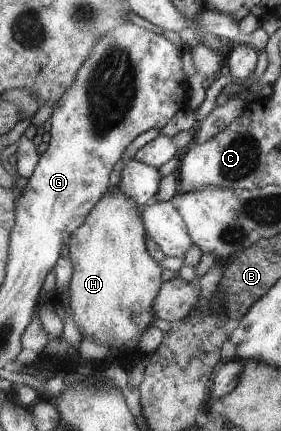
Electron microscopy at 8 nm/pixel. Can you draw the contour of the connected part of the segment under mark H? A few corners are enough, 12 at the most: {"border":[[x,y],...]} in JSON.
{"border":[[108,192],[67,243],[83,339],[141,357],[163,269],[140,207]]}

